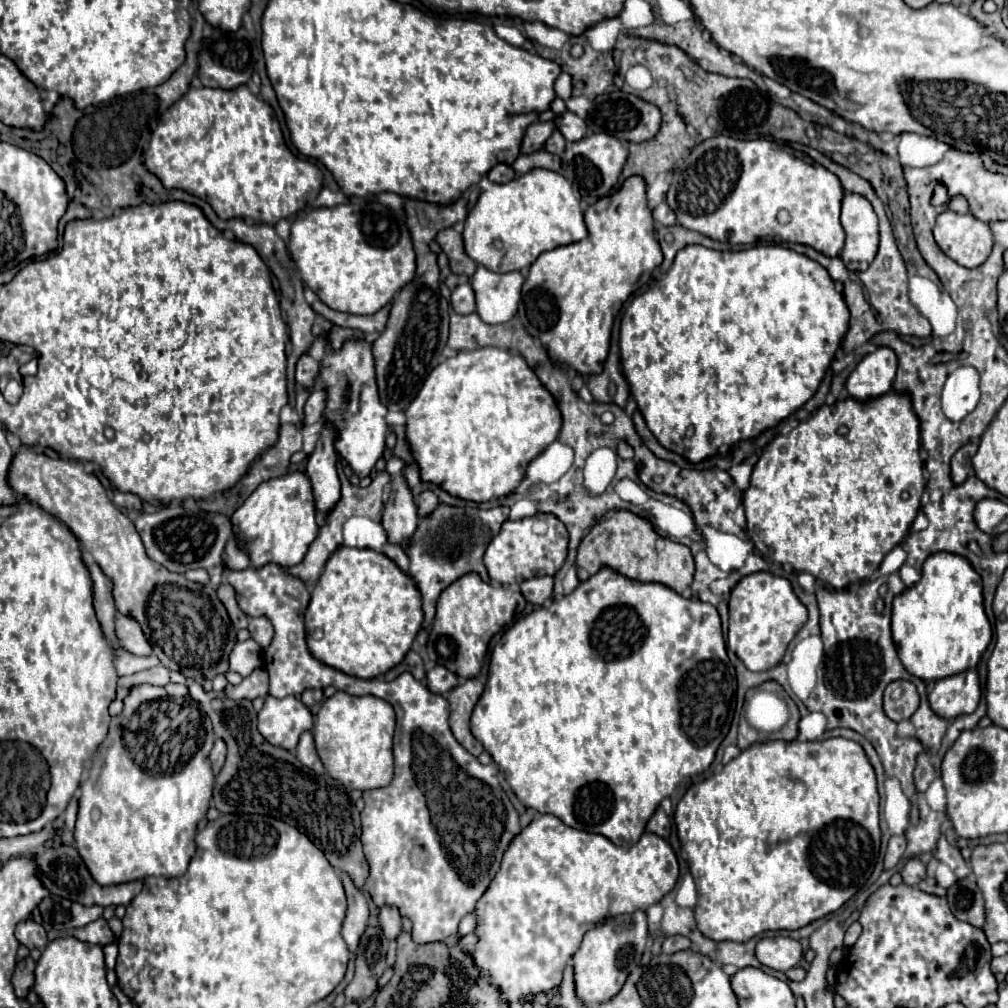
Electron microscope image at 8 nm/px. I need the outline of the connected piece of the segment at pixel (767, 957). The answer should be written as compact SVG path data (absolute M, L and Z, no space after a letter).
M764 937L756 945L756 959L770 969L788 971L800 963L802 947L792 937Z

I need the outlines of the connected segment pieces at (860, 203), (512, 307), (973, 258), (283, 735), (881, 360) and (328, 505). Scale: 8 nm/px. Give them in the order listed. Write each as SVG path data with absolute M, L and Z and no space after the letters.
M846 193L842 199L842 227L846 231L846 245L840 253L840 259L852 271L868 269L878 249L878 217L872 209L872 203L858 193Z
M478 265L472 277L476 293L476 313L486 323L506 323L516 315L524 277L520 271L494 273Z
M950 209L940 213L936 217L934 239L950 259L954 259L958 265L968 267L968 269L974 269L974 267L982 265L992 251L992 231L990 231L988 223L976 219L972 213L962 215L962 213L954 213Z
M266 697L266 703L258 713L258 731L268 743L294 751L300 733L308 729L312 729L312 713L300 699Z
M878 347L876 351L868 353L850 373L846 381L848 393L858 401L888 393L892 389L896 365L896 353L890 347Z
M324 423L322 437L316 443L314 453L308 457L308 477L312 481L316 511L328 515L340 501L340 479L336 473L336 431L332 425Z

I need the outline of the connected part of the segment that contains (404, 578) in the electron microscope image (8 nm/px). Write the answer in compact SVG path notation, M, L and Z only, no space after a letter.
M342 545L324 565L304 623L316 659L348 675L372 679L398 665L408 653L422 625L422 597L414 579L384 553Z

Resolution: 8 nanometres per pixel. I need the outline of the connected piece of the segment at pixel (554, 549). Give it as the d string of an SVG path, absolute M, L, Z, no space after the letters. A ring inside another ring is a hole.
M536 513L518 521L504 521L500 533L490 541L484 555L484 565L490 577L498 583L522 583L540 575L554 575L568 555L568 531L564 523L552 513ZM546 525L544 533L538 533L534 527Z

